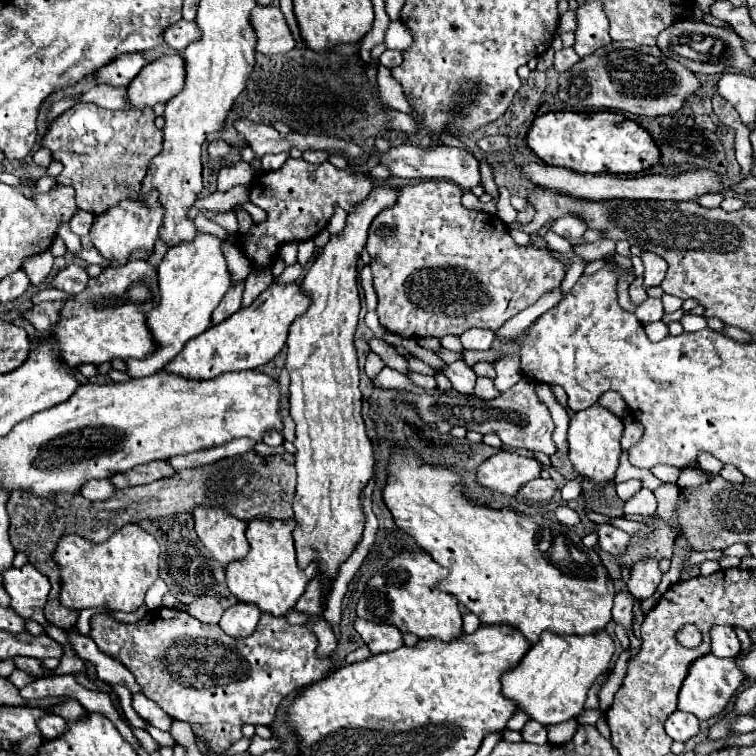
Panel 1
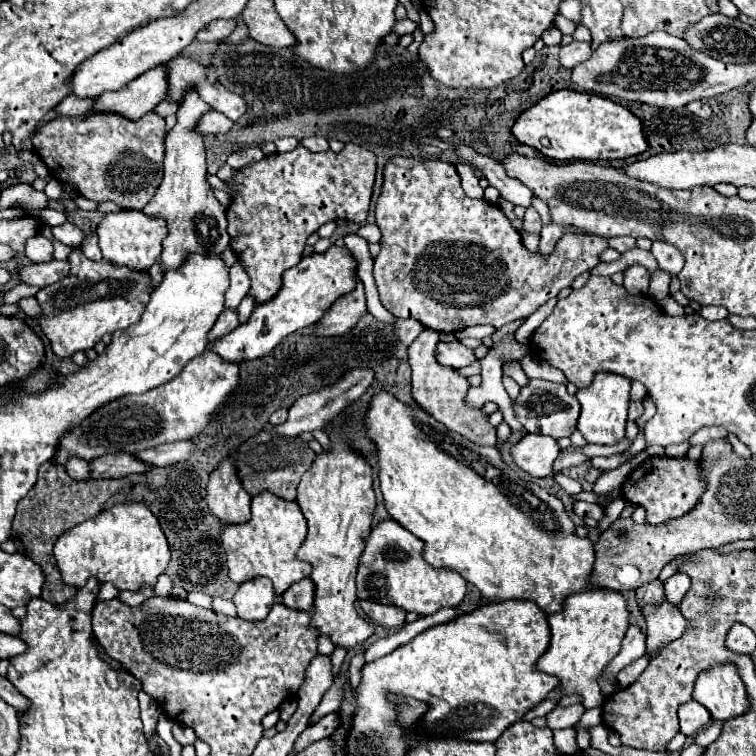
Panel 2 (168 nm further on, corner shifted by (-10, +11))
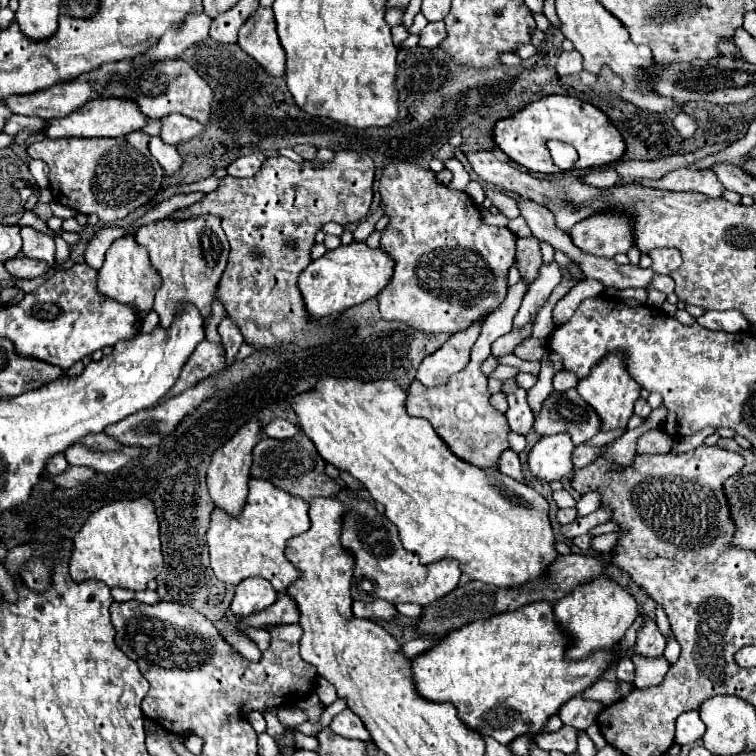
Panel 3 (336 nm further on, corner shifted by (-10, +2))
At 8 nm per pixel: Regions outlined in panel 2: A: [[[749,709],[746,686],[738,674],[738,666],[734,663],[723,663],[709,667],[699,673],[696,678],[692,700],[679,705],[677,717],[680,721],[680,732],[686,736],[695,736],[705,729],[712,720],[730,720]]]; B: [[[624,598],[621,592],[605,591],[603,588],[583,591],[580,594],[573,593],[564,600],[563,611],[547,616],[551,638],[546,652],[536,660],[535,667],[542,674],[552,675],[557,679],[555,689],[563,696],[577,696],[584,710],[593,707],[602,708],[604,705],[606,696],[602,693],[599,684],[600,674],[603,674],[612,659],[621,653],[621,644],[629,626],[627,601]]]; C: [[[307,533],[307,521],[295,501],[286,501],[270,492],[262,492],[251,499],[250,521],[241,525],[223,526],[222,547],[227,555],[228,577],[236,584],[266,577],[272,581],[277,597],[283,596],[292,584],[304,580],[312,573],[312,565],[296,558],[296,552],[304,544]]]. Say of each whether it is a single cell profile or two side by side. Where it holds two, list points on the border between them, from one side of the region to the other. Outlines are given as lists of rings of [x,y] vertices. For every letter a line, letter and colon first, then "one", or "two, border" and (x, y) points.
A: two, border (692, 700), (699, 702), (713, 719)
B: one
C: one

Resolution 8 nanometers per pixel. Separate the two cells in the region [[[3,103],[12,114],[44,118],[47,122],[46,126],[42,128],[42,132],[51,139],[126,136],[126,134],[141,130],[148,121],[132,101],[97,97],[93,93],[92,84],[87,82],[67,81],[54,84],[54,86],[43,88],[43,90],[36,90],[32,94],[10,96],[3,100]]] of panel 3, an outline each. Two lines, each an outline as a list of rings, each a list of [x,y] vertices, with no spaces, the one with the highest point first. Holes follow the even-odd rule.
[[[67,81],[43,90],[36,90],[32,94],[10,96],[3,100],[3,103],[12,114],[36,116],[47,121],[75,113],[75,110],[79,110],[85,102],[96,97],[92,84]]]
[[[96,97],[89,102],[85,102],[75,113],[70,113],[63,118],[52,118],[47,120],[46,126],[42,128],[43,134],[51,139],[64,137],[80,137],[80,138],[106,138],[126,136],[131,132],[141,130],[146,126],[147,119],[137,105],[121,98],[100,98]]]

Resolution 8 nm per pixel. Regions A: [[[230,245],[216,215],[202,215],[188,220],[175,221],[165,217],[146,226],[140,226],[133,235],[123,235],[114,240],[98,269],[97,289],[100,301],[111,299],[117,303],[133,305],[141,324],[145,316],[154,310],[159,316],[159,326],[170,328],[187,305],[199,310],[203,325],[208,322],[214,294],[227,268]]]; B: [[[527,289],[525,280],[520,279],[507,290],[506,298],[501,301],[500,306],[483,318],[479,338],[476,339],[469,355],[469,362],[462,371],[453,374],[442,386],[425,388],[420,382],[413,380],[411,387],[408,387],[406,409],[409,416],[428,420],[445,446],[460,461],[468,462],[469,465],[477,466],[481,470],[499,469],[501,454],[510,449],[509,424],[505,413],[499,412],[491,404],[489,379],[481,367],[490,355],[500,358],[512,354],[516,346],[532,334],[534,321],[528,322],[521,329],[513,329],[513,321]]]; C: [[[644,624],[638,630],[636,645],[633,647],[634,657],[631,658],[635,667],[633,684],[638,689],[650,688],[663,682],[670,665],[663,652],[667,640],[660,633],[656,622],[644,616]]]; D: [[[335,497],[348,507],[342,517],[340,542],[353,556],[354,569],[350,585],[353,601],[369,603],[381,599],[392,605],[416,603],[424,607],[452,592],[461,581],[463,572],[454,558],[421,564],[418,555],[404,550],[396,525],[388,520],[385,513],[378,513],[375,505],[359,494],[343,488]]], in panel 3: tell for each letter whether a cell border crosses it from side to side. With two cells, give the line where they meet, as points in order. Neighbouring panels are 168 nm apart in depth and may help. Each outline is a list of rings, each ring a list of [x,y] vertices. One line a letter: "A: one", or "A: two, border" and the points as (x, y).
A: two, border (133, 235), (147, 253), (148, 264), (160, 278), (153, 309)
B: two, border (512, 330), (500, 335), (490, 345), (491, 354)
C: two, border (662, 655), (657, 657), (634, 656)
D: one

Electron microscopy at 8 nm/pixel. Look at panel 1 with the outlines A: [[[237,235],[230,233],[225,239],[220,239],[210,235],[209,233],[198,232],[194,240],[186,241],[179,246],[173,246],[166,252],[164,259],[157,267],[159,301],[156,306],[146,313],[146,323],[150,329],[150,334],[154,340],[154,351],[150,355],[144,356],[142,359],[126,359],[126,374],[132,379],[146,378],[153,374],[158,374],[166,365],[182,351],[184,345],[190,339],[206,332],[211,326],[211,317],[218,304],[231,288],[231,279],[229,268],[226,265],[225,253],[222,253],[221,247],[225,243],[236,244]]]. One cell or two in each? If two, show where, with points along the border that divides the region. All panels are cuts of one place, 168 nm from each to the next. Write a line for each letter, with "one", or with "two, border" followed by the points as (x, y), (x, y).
A: one

